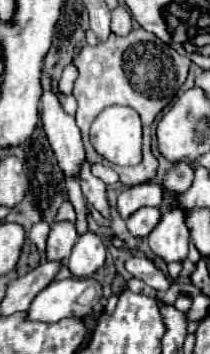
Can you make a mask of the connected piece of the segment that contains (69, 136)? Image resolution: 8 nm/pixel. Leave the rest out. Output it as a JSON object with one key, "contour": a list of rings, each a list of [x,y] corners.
{"contour":[[[43,74],[41,84],[43,84],[43,96],[41,96],[43,130],[49,138],[49,144],[57,156],[61,170],[67,176],[79,176],[79,166],[85,160],[81,132],[75,124],[75,118],[67,116],[65,110],[61,108],[57,94],[49,90],[47,74]]]}

